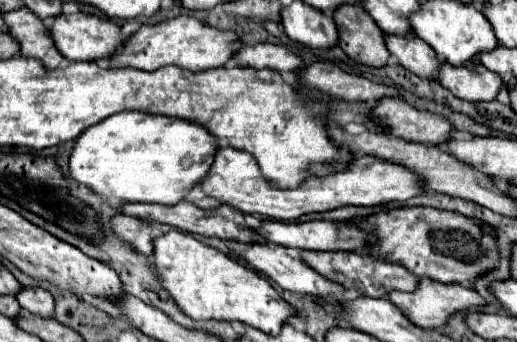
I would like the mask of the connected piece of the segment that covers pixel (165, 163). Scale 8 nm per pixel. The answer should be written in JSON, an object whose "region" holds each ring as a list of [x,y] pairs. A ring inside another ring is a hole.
{"region":[[[115,113],[113,117],[101,121],[101,125],[93,125],[93,129],[87,129],[81,137],[77,137],[69,159],[69,169],[75,181],[87,185],[107,201],[123,199],[129,203],[175,205],[183,201],[185,195],[209,173],[217,149],[217,139],[199,123],[151,113]]]}

